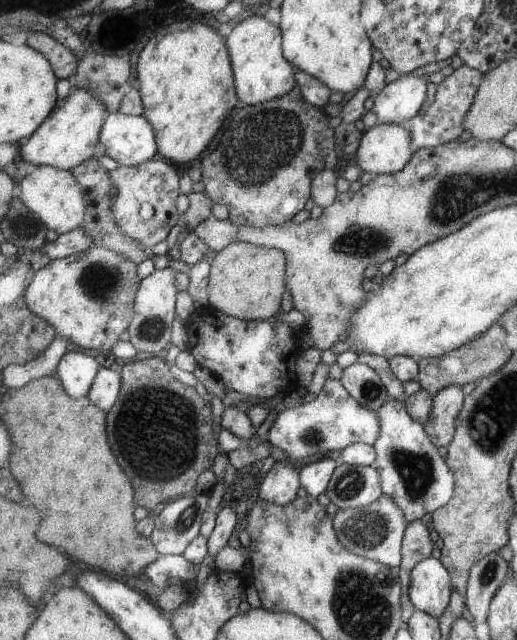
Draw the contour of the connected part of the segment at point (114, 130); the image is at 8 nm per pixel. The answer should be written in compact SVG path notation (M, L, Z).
M121 112L108 114L104 120L103 128L100 130L100 151L105 150L105 155L122 166L141 165L151 159L157 152L156 132L151 124L142 115L125 115Z

